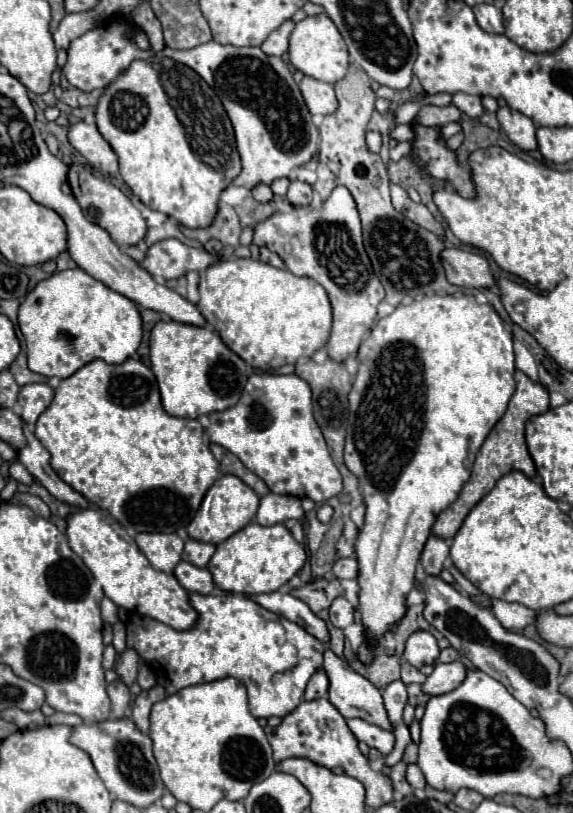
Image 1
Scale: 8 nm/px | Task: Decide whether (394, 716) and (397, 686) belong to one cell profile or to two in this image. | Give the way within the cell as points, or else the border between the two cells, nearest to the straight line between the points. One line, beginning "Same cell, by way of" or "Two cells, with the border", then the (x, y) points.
Same cell, by way of (389, 700)

